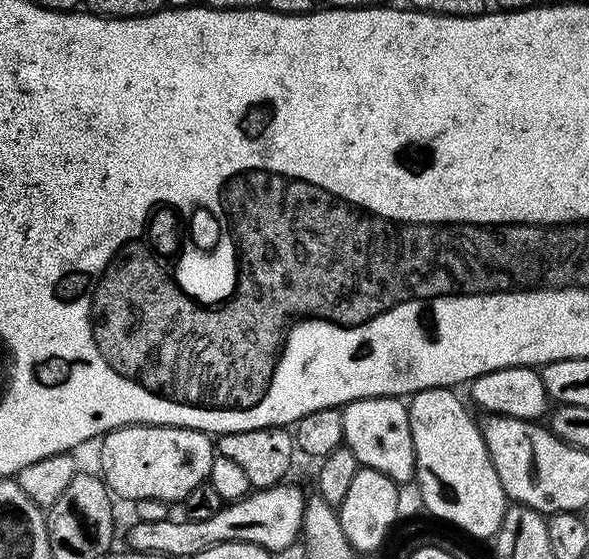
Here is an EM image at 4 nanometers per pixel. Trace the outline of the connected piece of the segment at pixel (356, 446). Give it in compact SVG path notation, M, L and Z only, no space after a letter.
M360 397L342 406L343 445L358 464L380 472L389 480L402 483L417 473L415 448L411 434L411 414L398 397Z

